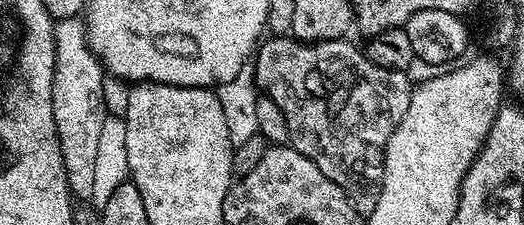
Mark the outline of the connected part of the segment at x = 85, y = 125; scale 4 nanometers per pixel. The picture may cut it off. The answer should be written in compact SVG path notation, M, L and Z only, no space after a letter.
M81 17L60 19L54 23L56 40L56 64L52 76L52 116L56 116L56 132L60 140L60 152L64 156L64 168L68 176L68 188L79 203L90 202L95 174L95 157L98 150L99 135L108 115L104 102L104 67L92 52L86 35L86 23Z

